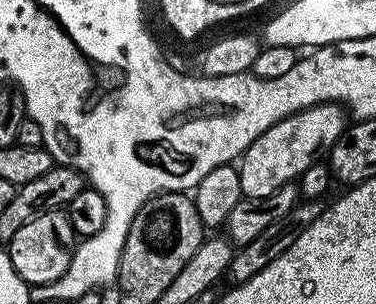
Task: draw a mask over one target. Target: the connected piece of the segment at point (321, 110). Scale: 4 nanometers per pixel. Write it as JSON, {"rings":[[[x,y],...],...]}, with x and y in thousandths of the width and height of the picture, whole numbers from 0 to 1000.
{"rings":[[[851,339],[819,352],[790,378],[769,378],[753,398],[721,411],[660,484],[636,526],[641,635],[654,655],[721,648],[755,602],[798,592],[801,572],[830,536],[872,513],[883,480],[920,431],[923,378],[894,339]]]}

